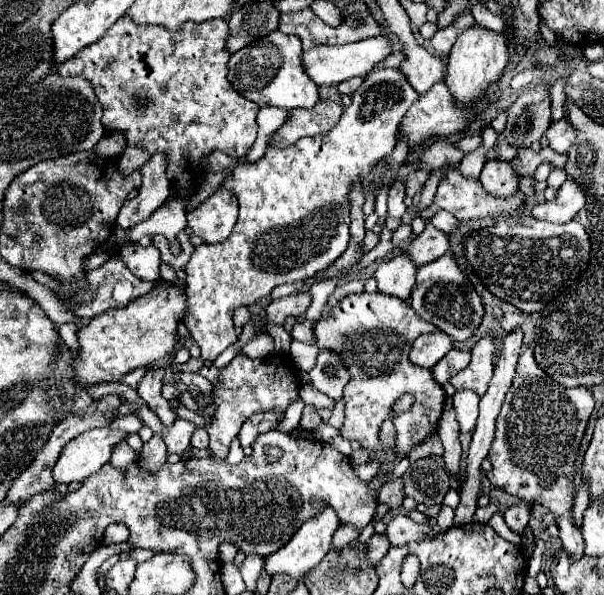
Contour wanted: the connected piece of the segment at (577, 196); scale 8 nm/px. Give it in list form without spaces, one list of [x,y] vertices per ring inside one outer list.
[[[569,177],[559,187],[559,195],[553,201],[537,203],[531,215],[535,219],[543,219],[551,223],[565,223],[565,221],[571,221],[579,213],[581,205],[585,205],[585,195],[581,191],[581,185],[573,183],[573,179]]]

